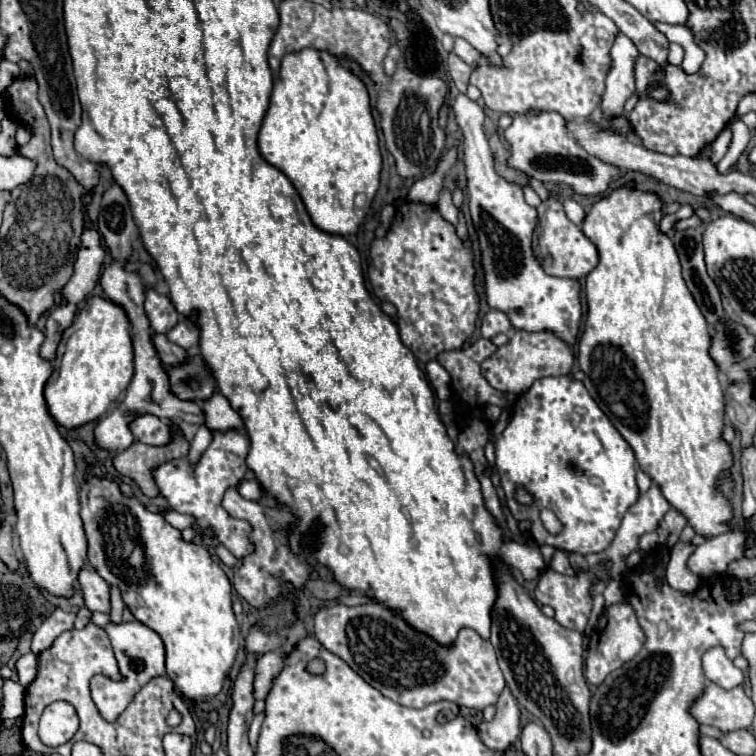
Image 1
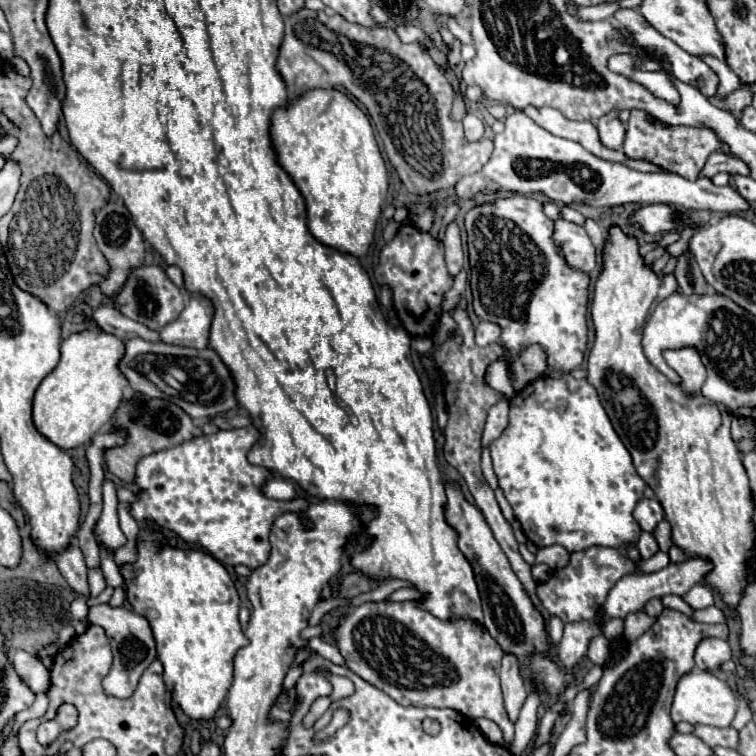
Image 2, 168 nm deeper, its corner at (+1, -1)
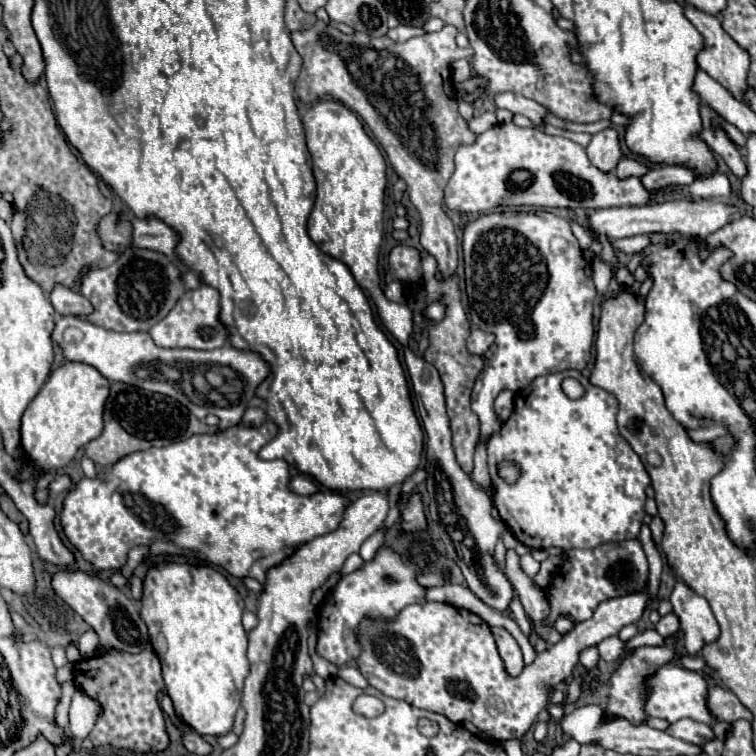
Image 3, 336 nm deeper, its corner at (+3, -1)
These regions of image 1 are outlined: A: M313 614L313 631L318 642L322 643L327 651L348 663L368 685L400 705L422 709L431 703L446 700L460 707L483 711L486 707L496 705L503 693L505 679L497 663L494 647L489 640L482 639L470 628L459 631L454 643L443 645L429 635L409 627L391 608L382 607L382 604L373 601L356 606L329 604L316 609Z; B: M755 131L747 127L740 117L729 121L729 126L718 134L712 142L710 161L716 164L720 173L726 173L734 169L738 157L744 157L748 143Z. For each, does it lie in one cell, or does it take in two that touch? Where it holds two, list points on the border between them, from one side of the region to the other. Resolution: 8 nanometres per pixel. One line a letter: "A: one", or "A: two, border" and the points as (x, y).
A: one
B: two, border (729, 126), (731, 137), (727, 144), (727, 149), (717, 161), (717, 164)

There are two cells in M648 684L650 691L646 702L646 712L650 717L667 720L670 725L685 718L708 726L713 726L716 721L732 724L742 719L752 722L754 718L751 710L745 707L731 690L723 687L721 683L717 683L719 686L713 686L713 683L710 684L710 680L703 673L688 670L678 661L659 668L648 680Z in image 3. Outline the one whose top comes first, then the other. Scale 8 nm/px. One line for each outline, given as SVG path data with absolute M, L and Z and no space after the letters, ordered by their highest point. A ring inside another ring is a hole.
M677 661L659 668L655 675L648 680L648 684L650 691L646 702L646 712L650 717L667 720L667 722L670 722L670 725L685 718L707 724L708 726L713 726L716 722L716 718L714 718L710 708L708 708L710 680L703 673L688 670Z
M711 683L708 687L708 708L710 708L710 712L716 718L716 721L732 724L742 719L752 722L754 717L751 710L745 707L731 690L723 687L721 683L717 684L719 686L713 686L713 683Z

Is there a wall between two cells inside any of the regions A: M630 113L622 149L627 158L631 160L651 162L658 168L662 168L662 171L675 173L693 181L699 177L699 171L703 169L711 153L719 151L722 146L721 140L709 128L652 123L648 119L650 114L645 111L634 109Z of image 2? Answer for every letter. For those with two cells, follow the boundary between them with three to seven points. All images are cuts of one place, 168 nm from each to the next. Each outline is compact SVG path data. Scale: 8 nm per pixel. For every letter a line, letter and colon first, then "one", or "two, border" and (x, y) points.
A: one

